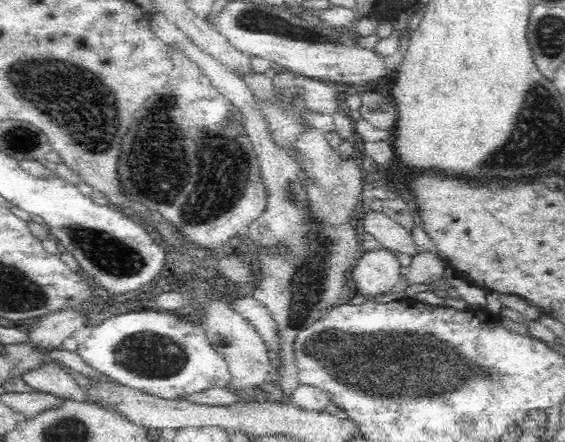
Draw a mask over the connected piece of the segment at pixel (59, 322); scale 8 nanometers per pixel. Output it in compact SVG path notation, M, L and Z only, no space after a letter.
M82 309L57 310L41 316L37 327L28 334L34 345L55 349L62 347L63 340L84 325L87 325L87 313Z

